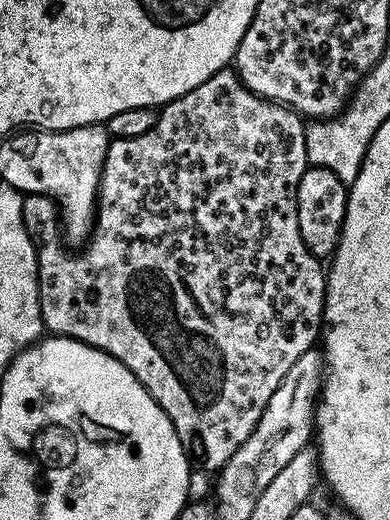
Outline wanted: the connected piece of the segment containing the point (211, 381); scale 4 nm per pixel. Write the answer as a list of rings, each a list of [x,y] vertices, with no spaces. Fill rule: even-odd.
[[[228,67],[205,79],[201,87],[193,87],[193,91],[162,106],[153,127],[149,127],[145,135],[137,135],[137,139],[117,137],[108,144],[103,174],[99,180],[97,227],[92,228],[83,254],[72,251],[61,240],[61,217],[51,198],[40,193],[28,193],[23,199],[25,231],[35,245],[39,264],[39,302],[44,330],[57,337],[72,337],[97,347],[113,355],[113,359],[125,363],[125,367],[137,375],[149,395],[153,395],[161,411],[169,415],[188,461],[208,475],[229,463],[230,457],[261,419],[266,403],[272,398],[273,391],[280,387],[289,367],[305,352],[316,348],[321,337],[323,300],[327,294],[325,269],[319,266],[322,265],[320,258],[314,257],[305,247],[305,239],[301,239],[301,227],[297,227],[297,187],[301,183],[301,175],[309,168],[306,138],[305,121],[300,114],[288,105],[266,101],[264,97],[249,91],[234,68]]]

